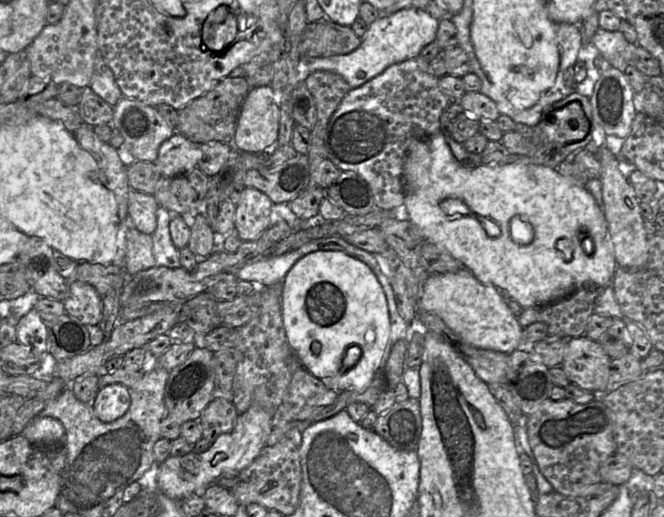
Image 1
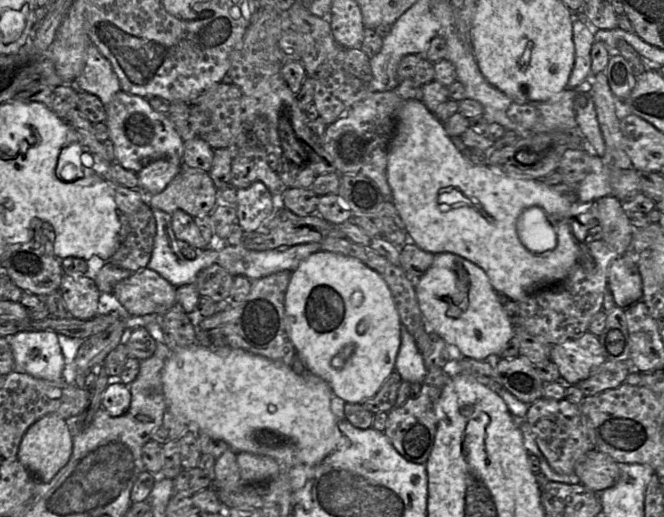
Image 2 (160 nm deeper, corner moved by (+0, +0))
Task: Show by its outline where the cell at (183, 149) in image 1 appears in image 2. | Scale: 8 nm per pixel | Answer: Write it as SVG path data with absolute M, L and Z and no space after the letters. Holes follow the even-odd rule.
M167 158L155 160L145 166L138 174L138 184L145 195L162 192L181 171L183 163L175 163Z

